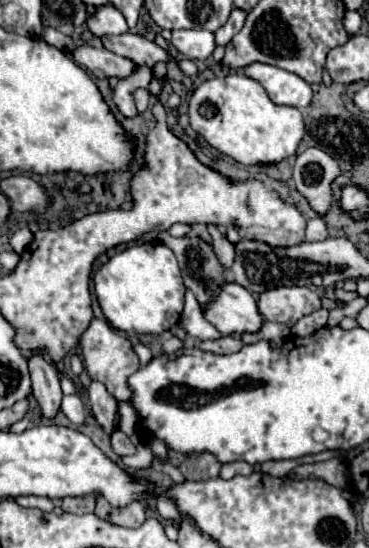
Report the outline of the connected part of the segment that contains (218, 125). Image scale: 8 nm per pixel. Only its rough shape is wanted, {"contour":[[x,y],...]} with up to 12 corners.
{"contour":[[244,74],[202,82],[192,128],[240,164],[276,164],[304,136],[298,108]]}

